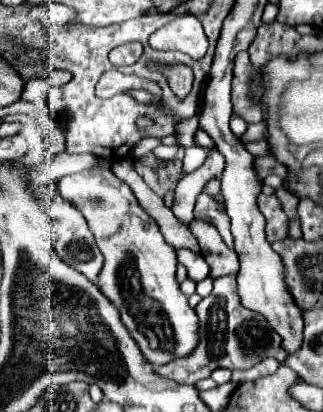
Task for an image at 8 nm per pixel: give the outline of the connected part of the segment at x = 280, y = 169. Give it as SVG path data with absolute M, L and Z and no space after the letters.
M272 155L254 157L254 171L256 171L256 175L258 175L260 181L264 181L272 173L276 173L276 175L280 175L284 179L284 173L286 173L284 165L280 165Z

